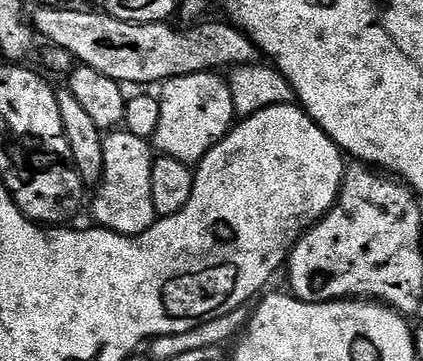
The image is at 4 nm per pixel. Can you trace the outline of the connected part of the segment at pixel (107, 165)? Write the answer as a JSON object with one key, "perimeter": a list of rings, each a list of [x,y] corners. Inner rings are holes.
{"perimeter":[[[123,129],[107,132],[103,141],[103,177],[92,211],[99,226],[120,235],[140,235],[157,219],[151,196],[151,168],[154,149],[147,139]]]}

